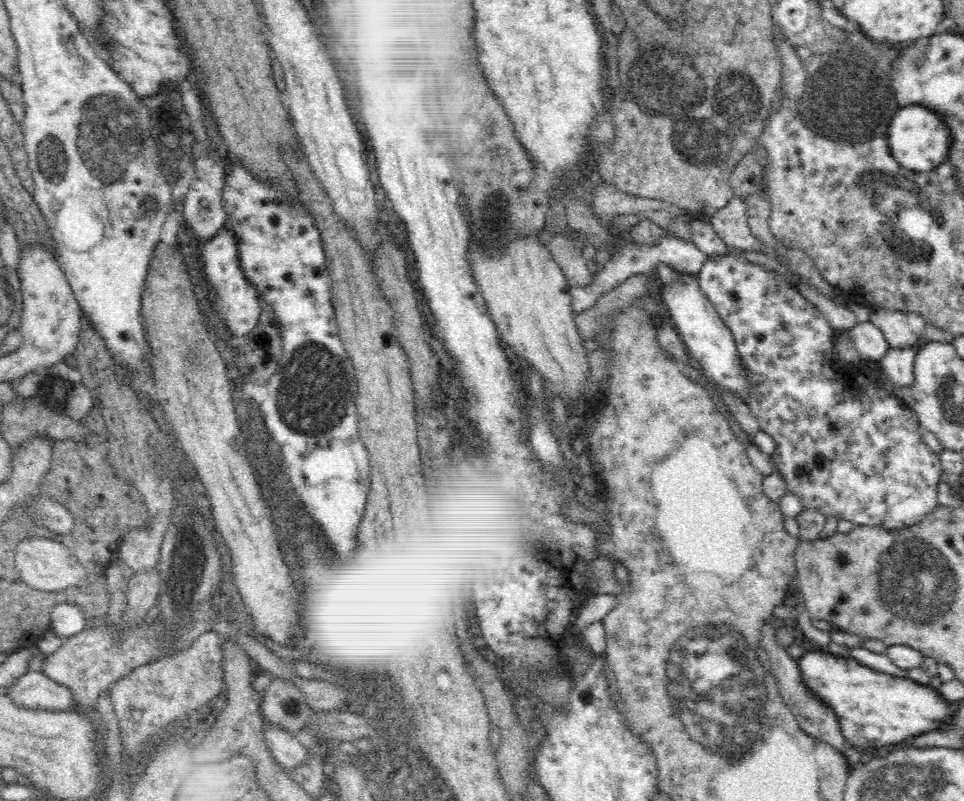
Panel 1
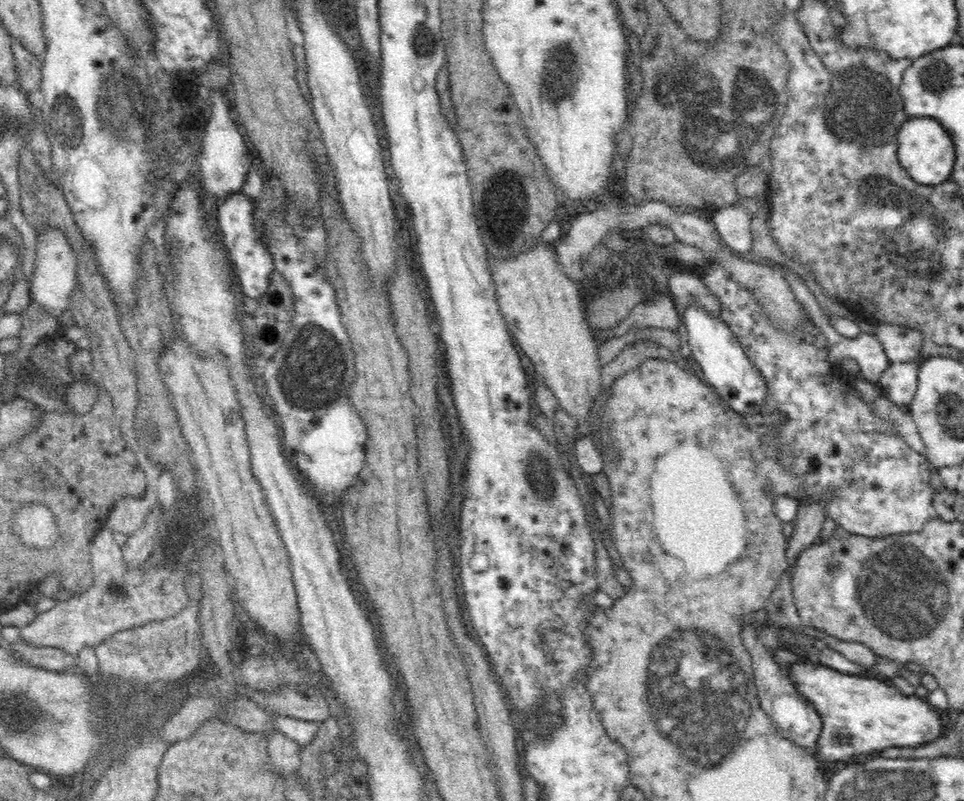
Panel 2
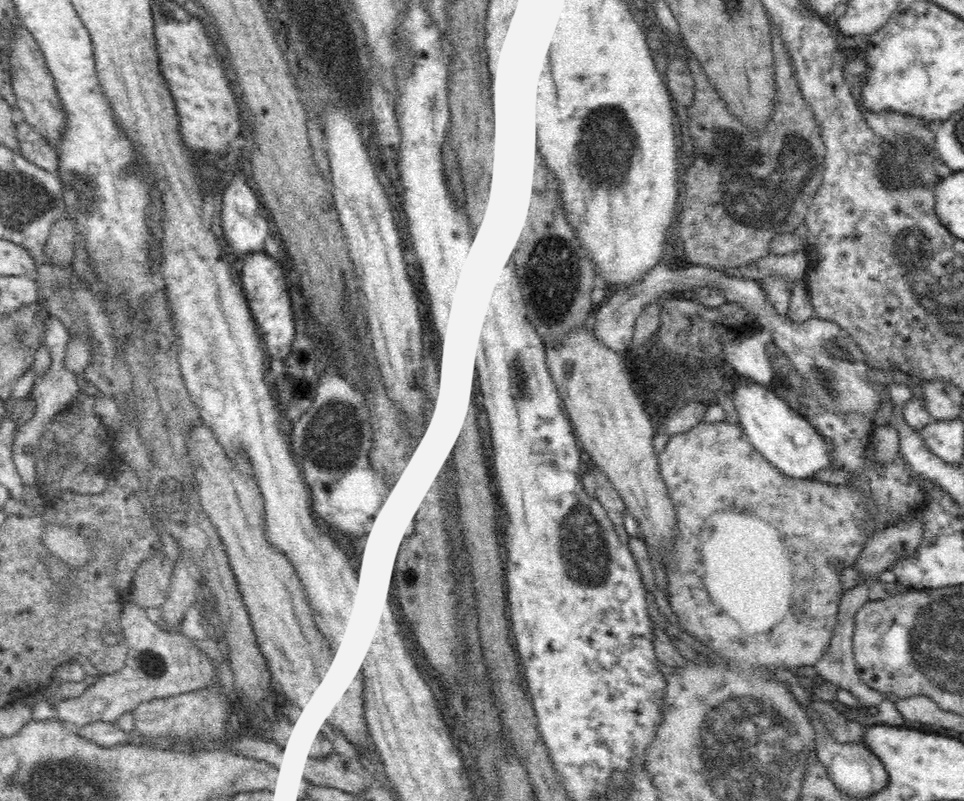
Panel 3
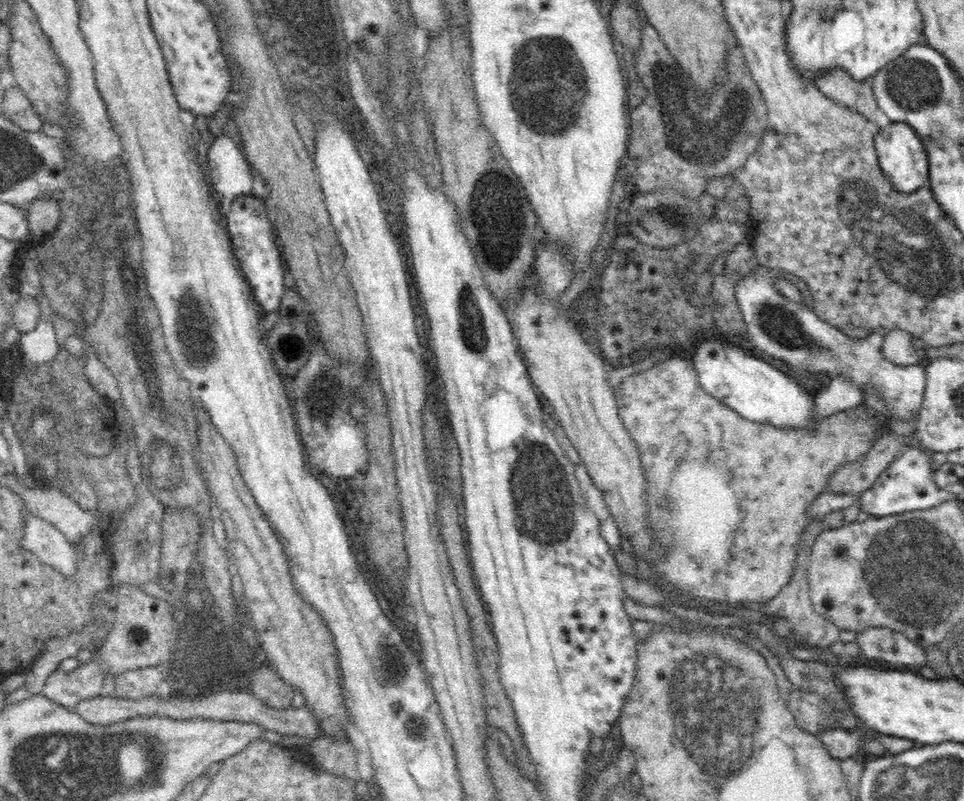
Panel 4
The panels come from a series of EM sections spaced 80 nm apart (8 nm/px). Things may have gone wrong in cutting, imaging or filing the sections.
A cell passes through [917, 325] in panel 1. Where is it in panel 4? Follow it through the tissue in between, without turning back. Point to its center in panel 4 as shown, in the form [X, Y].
[898, 349]

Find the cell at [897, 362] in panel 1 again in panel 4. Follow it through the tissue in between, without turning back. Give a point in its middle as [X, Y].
[779, 324]

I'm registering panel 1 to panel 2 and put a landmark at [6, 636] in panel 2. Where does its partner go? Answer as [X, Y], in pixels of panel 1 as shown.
[23, 676]

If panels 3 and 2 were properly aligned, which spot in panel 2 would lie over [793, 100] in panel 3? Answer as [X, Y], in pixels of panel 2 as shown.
[752, 41]

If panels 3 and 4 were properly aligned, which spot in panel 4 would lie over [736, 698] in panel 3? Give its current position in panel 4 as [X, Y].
[698, 644]

